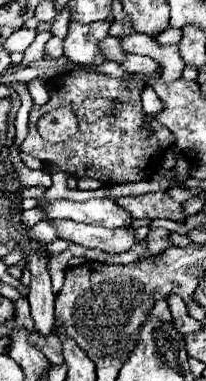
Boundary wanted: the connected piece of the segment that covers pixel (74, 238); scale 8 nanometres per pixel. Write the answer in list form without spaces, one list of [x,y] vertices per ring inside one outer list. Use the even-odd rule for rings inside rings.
[[[49,219],[49,225],[55,227],[59,239],[107,253],[123,253],[135,245],[133,229],[105,229],[87,223],[75,223],[71,219]]]

